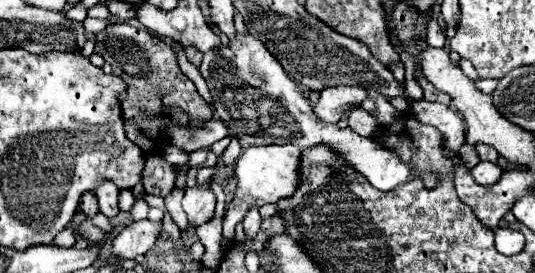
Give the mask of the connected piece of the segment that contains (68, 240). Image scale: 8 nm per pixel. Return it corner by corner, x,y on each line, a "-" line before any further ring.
65,228
58,233
54,239
54,244
59,247
69,248
76,243
75,234
70,228

